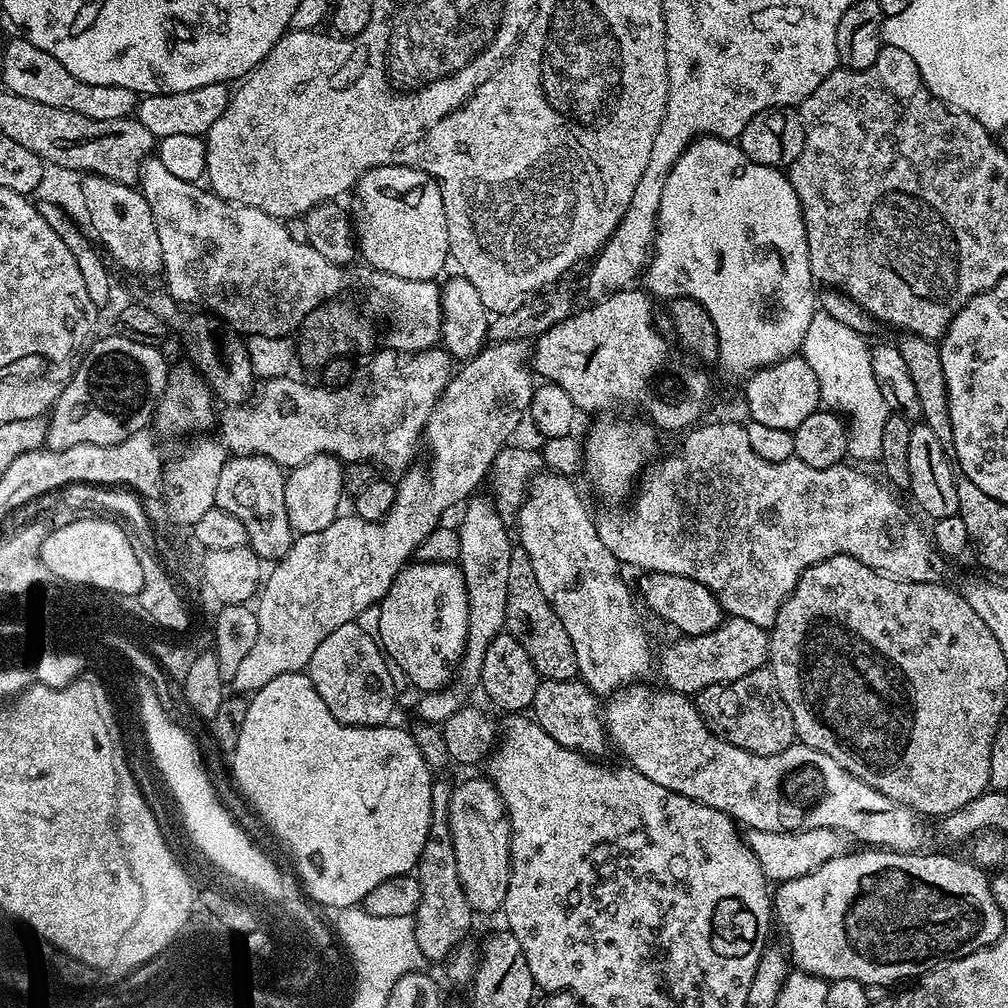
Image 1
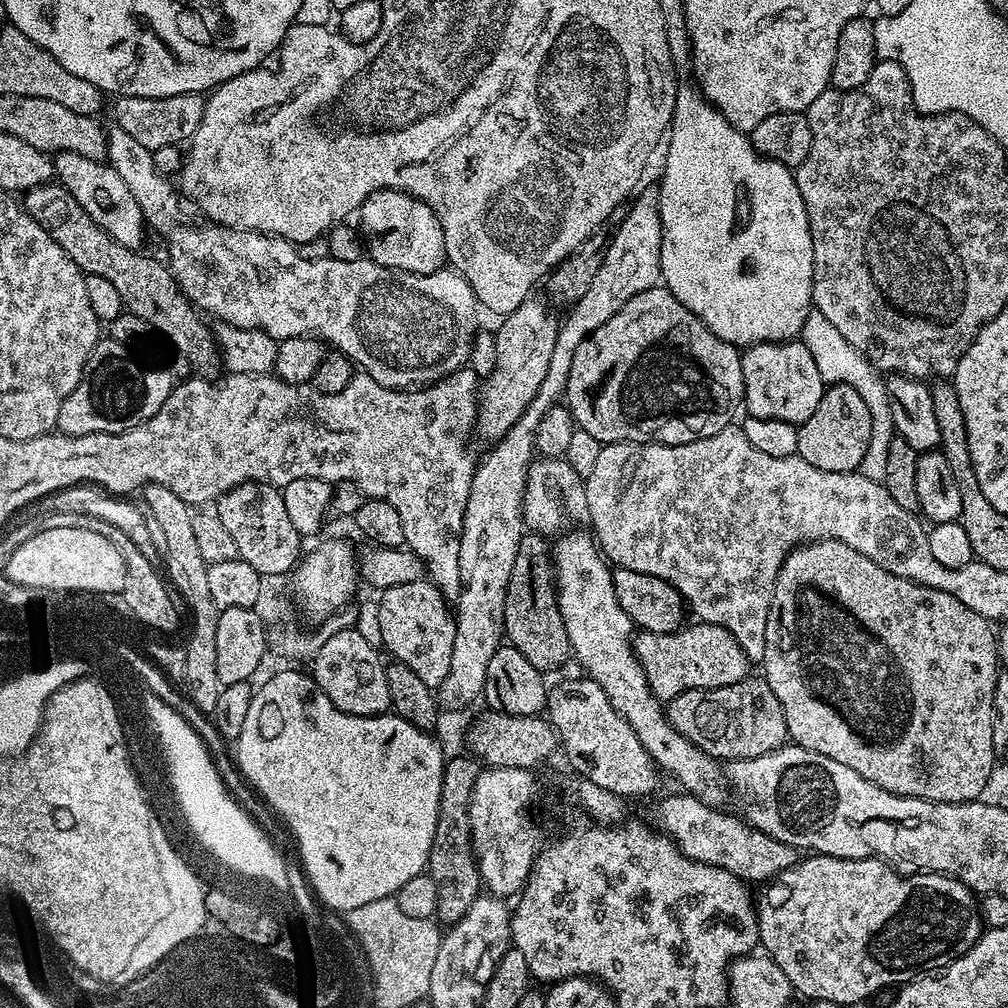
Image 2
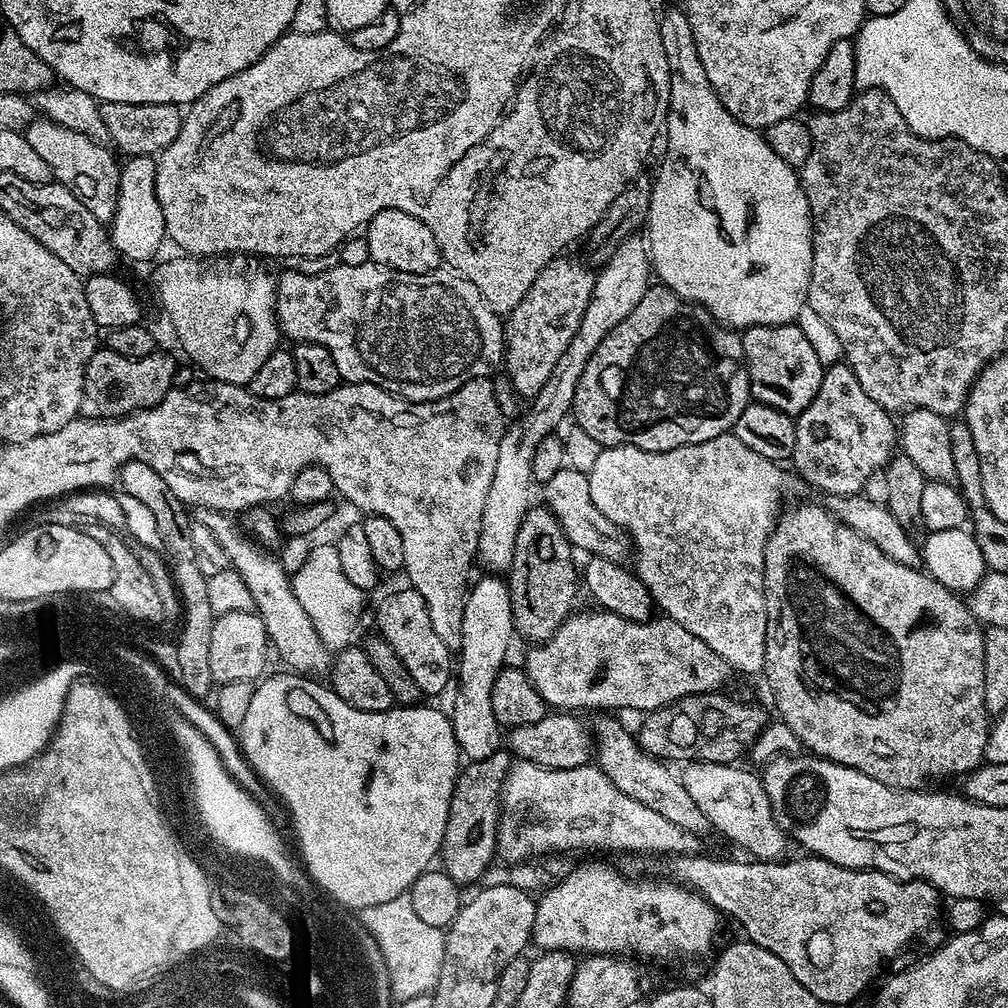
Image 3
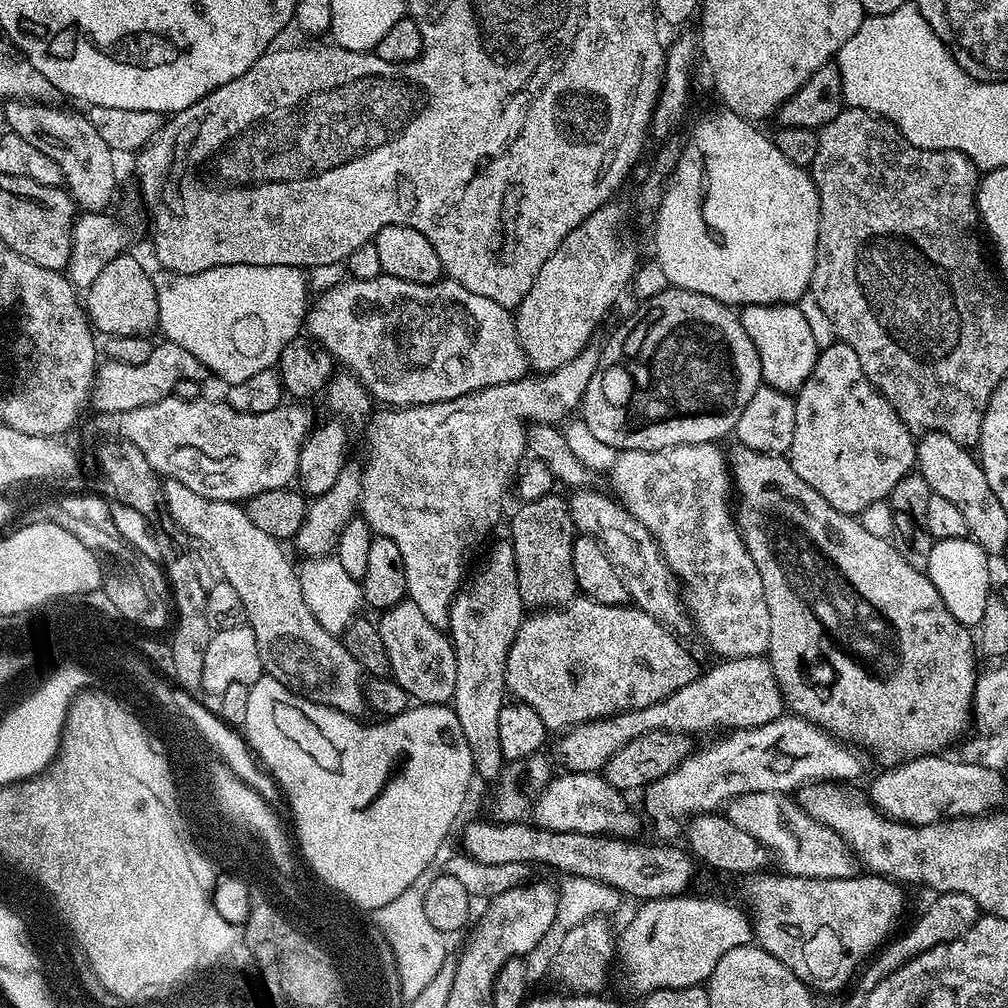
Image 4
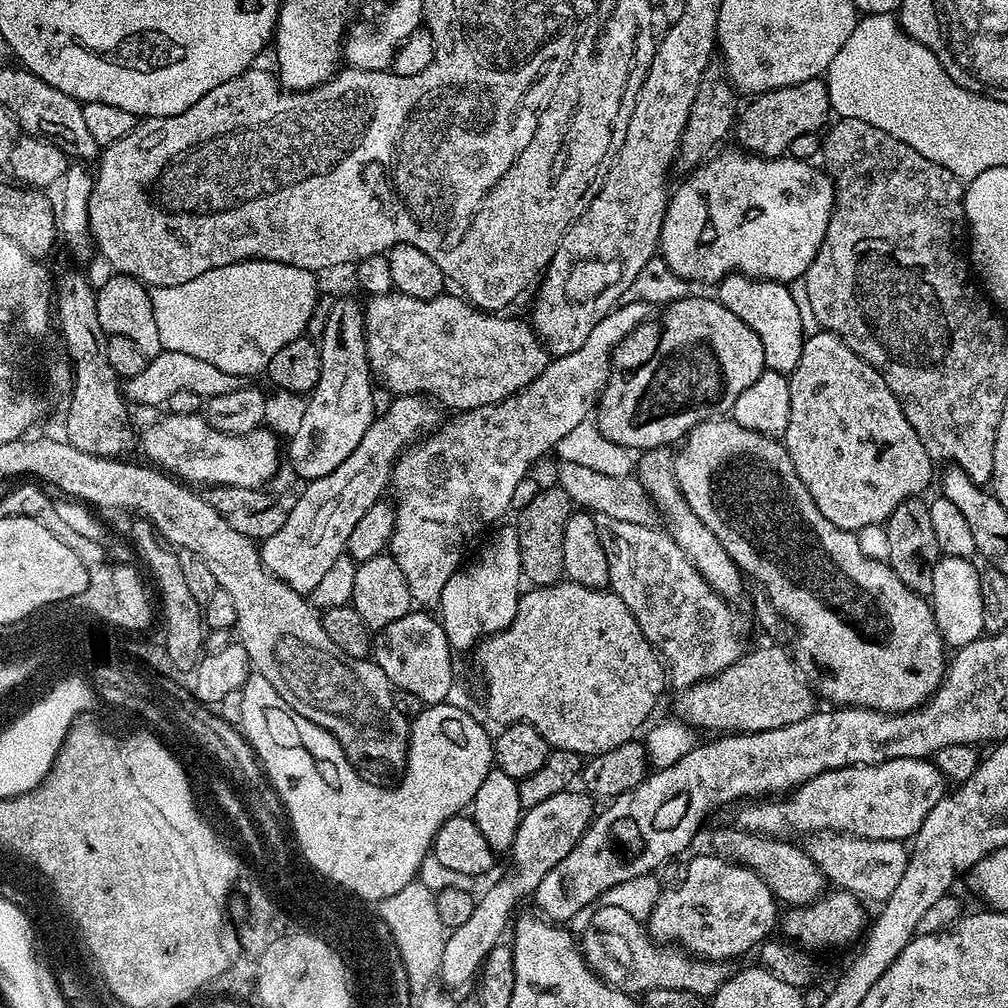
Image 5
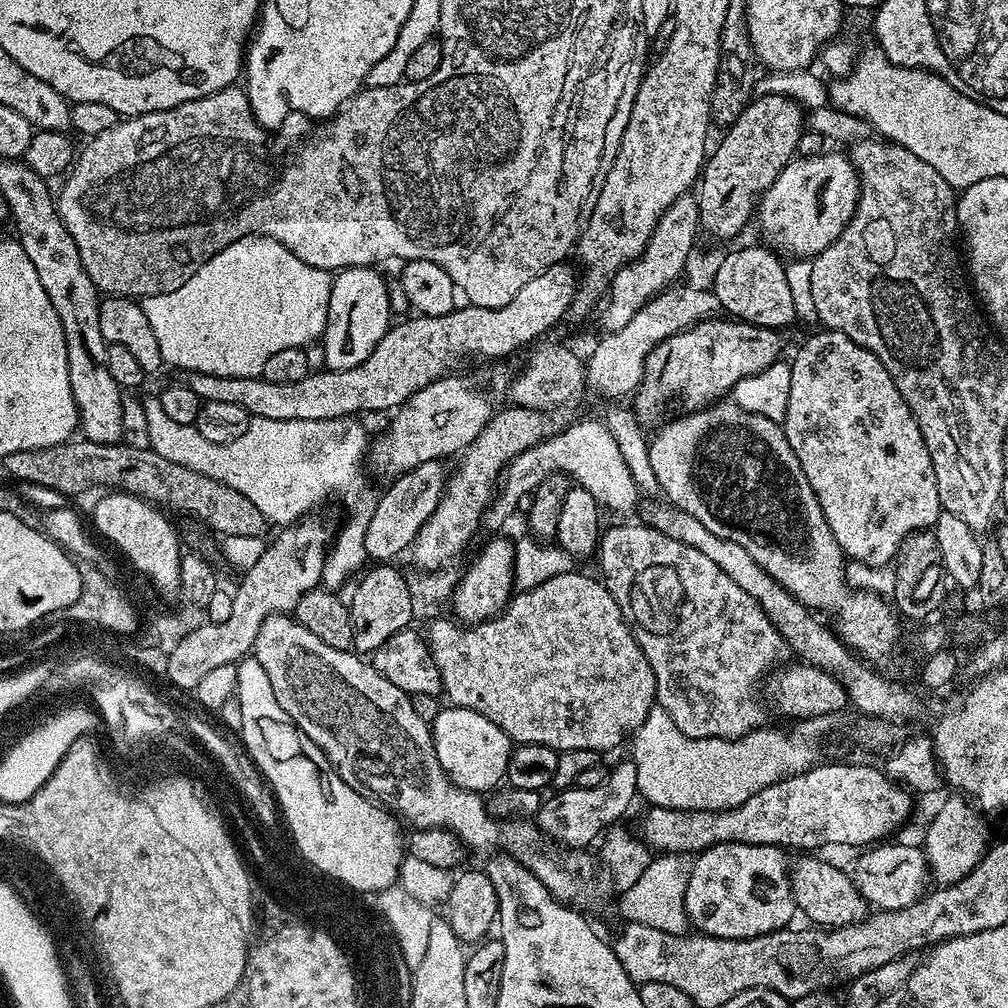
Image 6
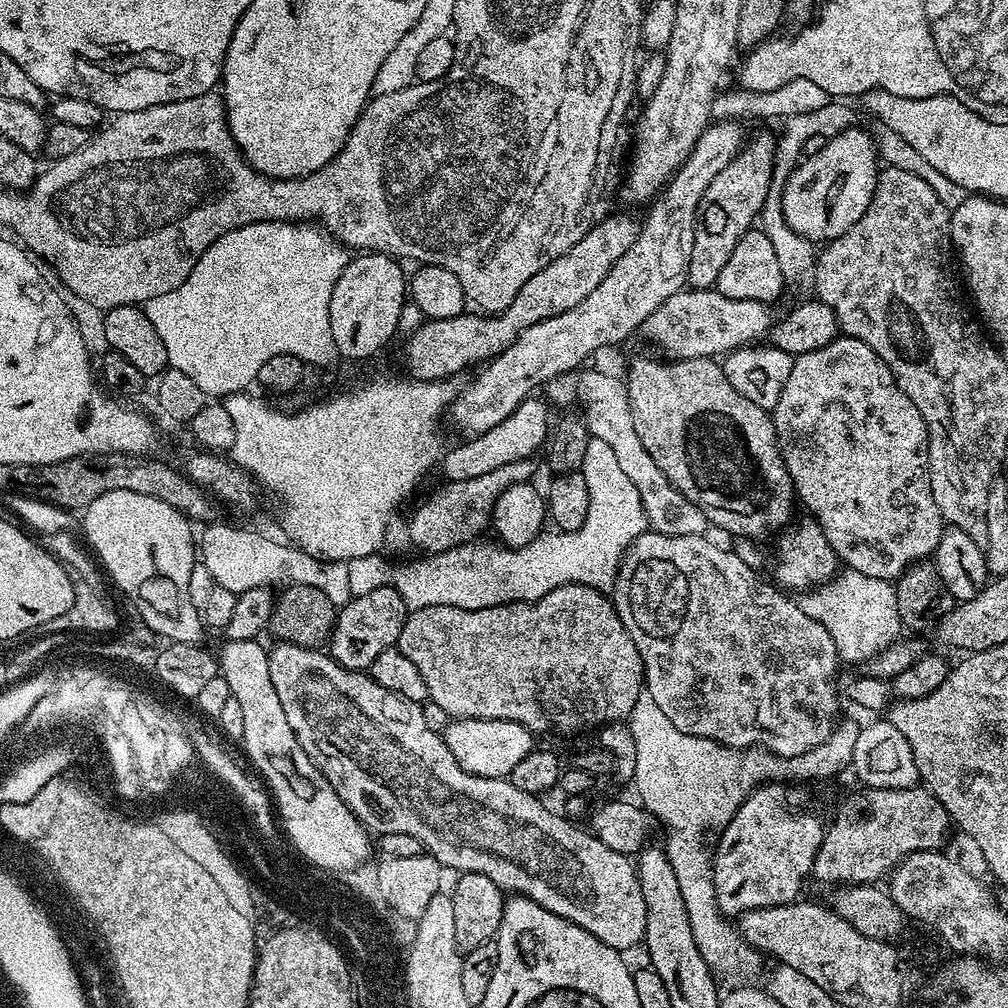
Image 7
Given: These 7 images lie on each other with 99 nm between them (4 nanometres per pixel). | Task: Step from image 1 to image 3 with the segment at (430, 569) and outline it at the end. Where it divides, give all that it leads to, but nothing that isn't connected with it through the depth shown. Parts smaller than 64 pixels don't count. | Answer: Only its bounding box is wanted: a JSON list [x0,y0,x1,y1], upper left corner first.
[374,586,446,693]

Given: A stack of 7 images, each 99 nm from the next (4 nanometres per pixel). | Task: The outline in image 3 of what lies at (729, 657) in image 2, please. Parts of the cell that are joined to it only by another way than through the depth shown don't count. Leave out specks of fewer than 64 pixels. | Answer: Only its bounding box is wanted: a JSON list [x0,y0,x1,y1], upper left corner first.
[522,610,730,714]

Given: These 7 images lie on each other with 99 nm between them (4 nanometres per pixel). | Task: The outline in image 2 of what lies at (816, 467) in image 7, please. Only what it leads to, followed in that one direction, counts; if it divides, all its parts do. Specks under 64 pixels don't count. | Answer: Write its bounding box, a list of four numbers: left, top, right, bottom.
[798,384,871,472]

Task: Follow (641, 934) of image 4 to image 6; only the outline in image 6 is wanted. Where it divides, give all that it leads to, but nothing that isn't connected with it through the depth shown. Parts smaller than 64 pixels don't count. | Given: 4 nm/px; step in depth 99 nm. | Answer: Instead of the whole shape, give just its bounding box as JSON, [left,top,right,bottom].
[684,842,798,939]

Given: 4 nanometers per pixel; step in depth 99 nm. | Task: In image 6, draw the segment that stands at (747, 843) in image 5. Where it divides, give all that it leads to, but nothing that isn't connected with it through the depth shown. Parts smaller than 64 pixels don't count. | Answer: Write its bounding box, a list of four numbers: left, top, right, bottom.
[790,854,870,928]

